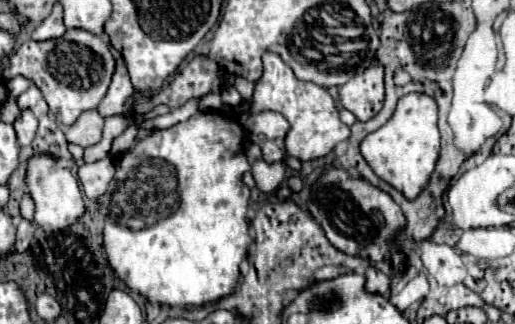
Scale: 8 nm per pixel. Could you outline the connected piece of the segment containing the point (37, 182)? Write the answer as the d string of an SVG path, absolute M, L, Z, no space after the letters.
M47 154L33 156L27 162L25 184L35 202L35 222L47 232L57 232L57 230L63 230L63 228L75 224L75 220L85 212L77 178L67 168L57 166L53 156L47 156Z

